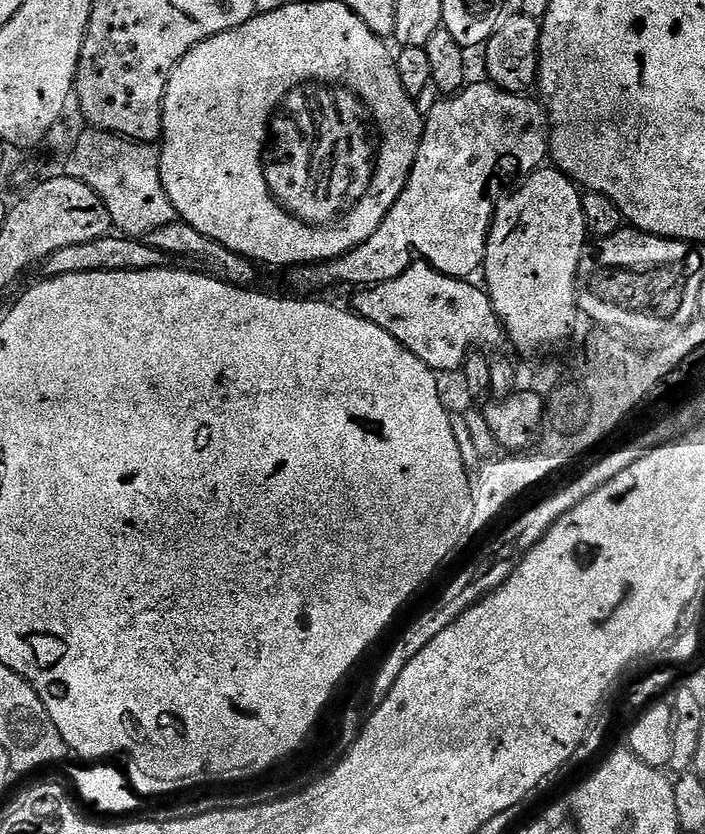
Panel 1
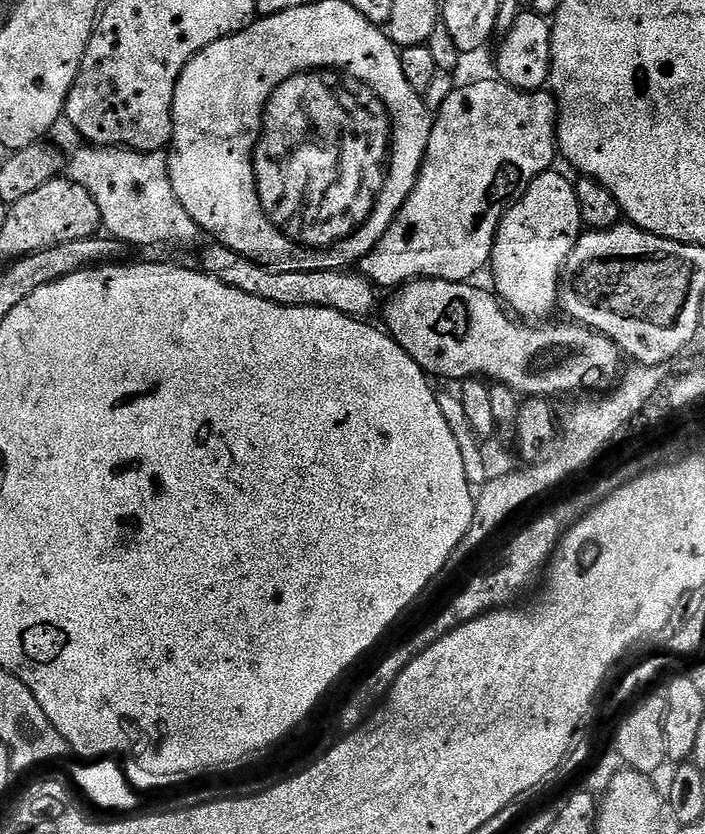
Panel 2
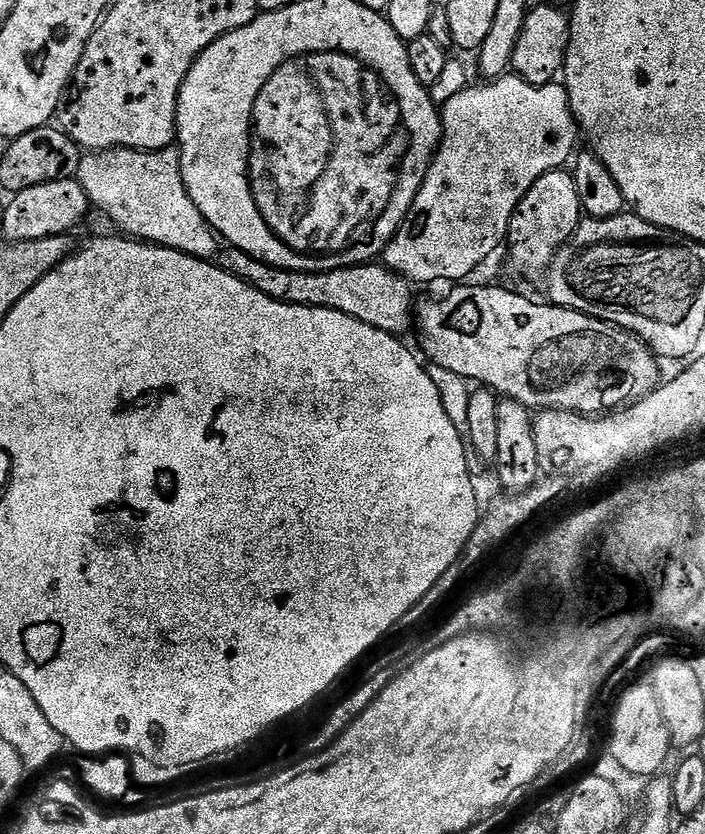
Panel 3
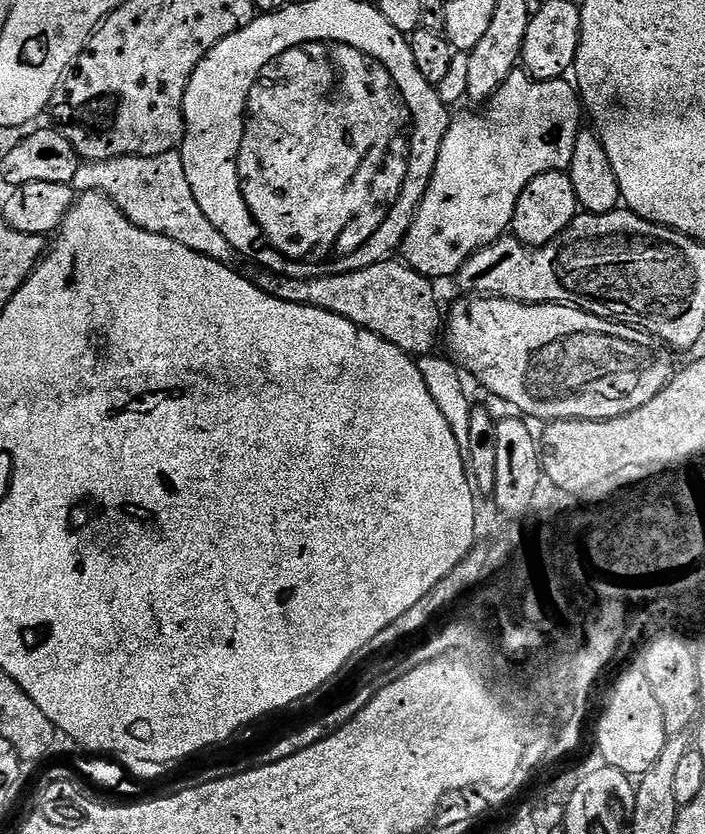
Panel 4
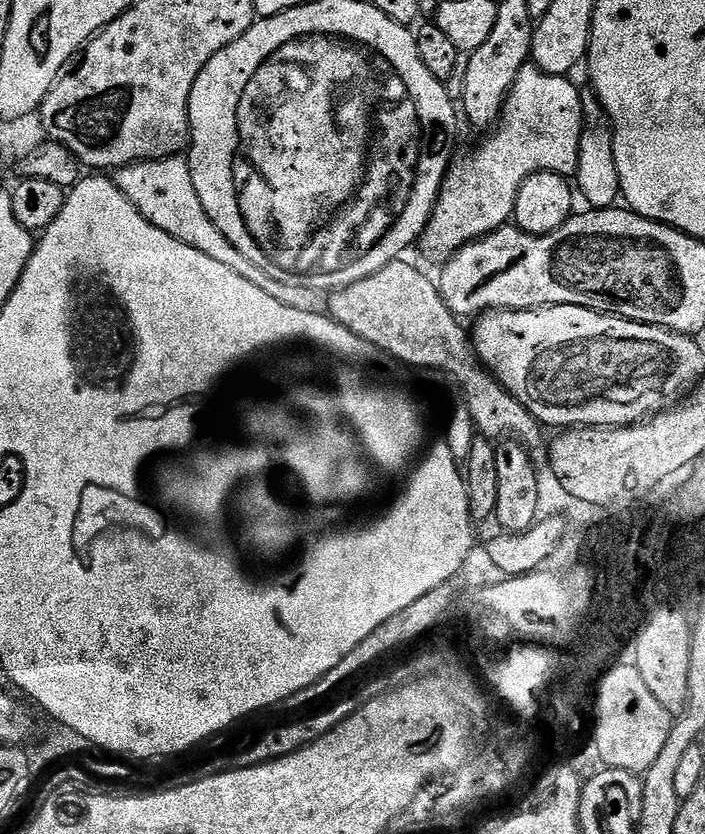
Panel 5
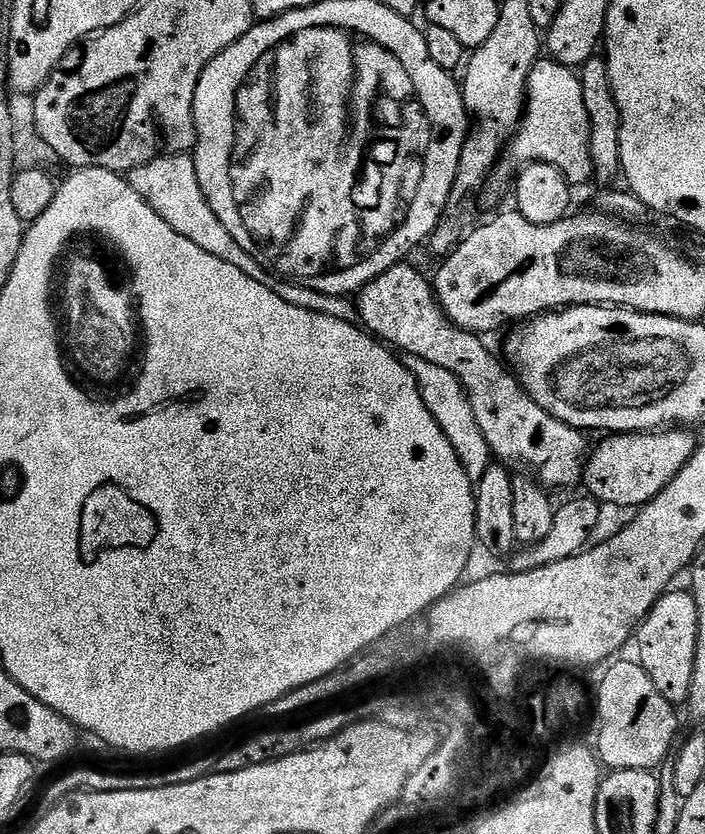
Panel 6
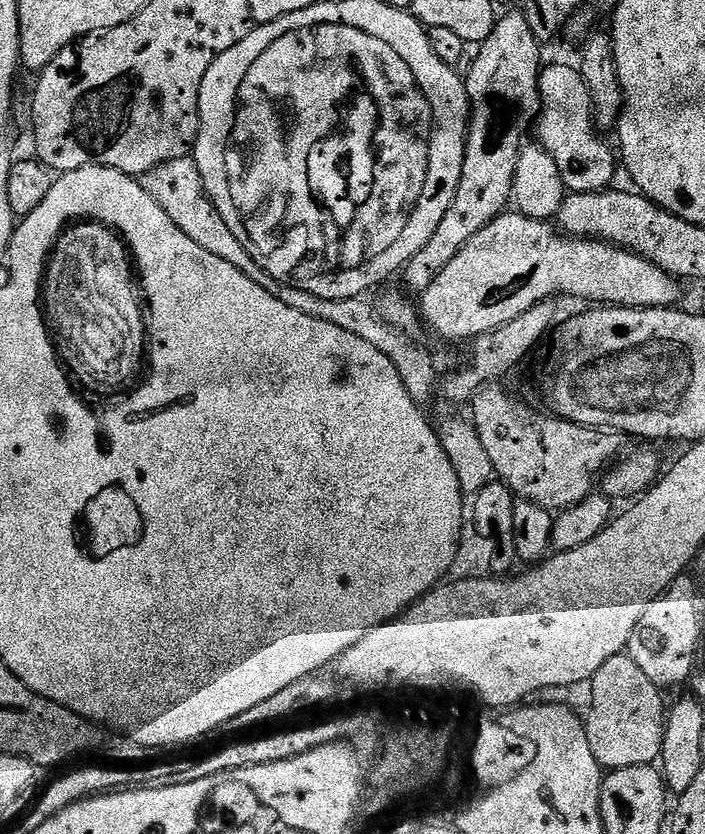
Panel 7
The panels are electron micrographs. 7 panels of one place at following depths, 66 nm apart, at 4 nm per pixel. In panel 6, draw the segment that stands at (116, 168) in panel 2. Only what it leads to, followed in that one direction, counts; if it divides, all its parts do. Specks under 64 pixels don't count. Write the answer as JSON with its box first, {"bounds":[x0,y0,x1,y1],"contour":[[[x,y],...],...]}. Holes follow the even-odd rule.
{"bounds":[126,155,357,322],"contour":[[[191,155],[159,156],[154,162],[146,162],[146,166],[138,166],[133,172],[127,173],[126,179],[130,186],[134,186],[134,190],[138,190],[138,194],[142,194],[150,210],[154,210],[154,214],[158,214],[162,222],[170,222],[170,226],[174,226],[174,230],[178,230],[182,238],[190,238],[190,242],[194,242],[194,246],[199,246],[201,250],[206,250],[206,254],[214,254],[214,258],[222,258],[222,262],[238,266],[238,270],[242,270],[246,278],[254,278],[254,282],[259,282],[266,286],[266,290],[278,294],[282,302],[290,302],[290,306],[298,306],[302,310],[310,310],[330,318],[349,322],[357,319],[356,305],[351,299],[322,294],[318,290],[295,284],[293,280],[286,280],[283,275],[264,268],[254,257],[246,254],[246,250],[242,250],[242,246],[234,242],[230,230],[226,230],[226,226],[218,222],[218,214],[210,210],[210,202],[206,202],[206,194],[202,194],[202,186],[198,186],[198,174]]]}

